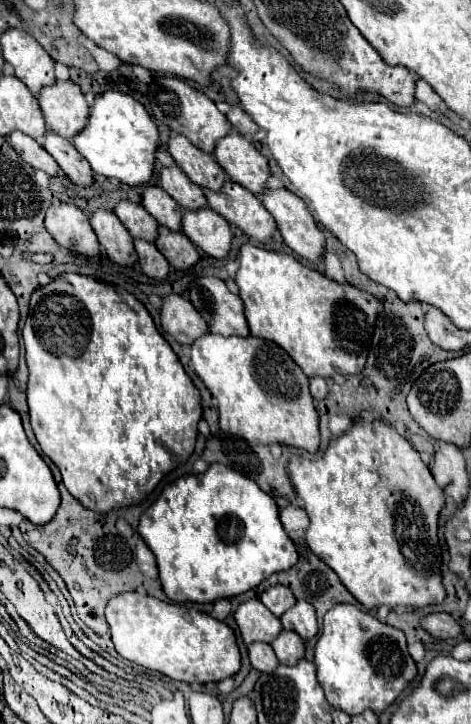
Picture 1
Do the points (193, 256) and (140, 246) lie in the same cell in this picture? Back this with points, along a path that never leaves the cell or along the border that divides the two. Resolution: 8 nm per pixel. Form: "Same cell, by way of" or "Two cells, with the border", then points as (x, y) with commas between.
Two cells, with the border (155, 244), (157, 246), (157, 249), (159, 249), (159, 251), (165, 256), (165, 259), (167, 259), (167, 261), (169, 262), (172, 271)

